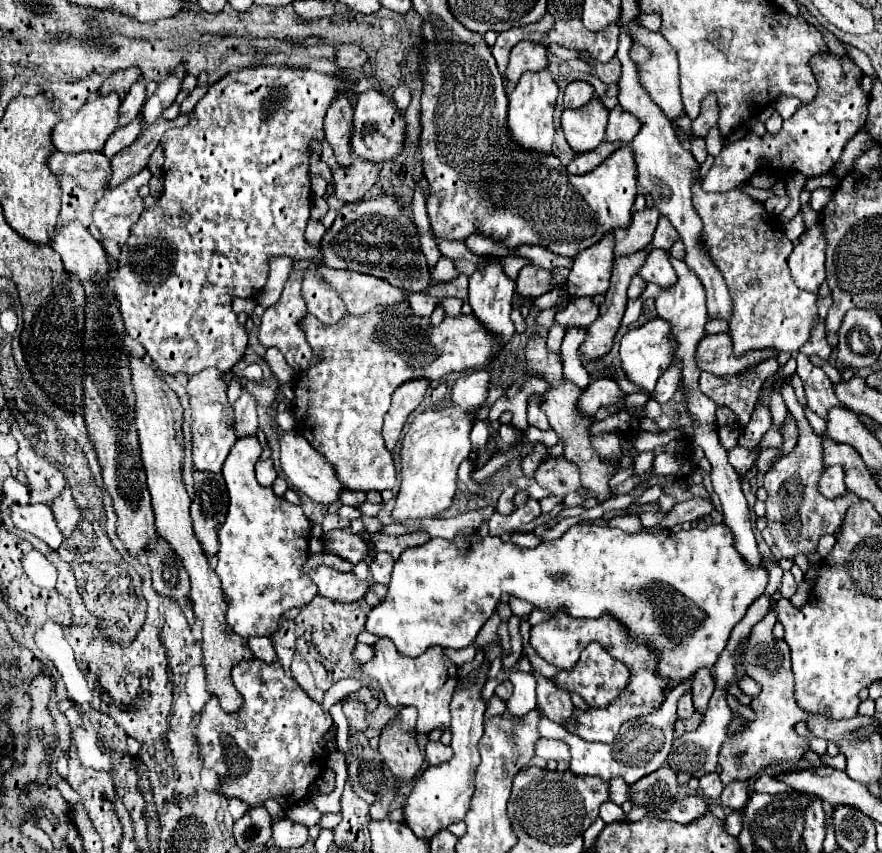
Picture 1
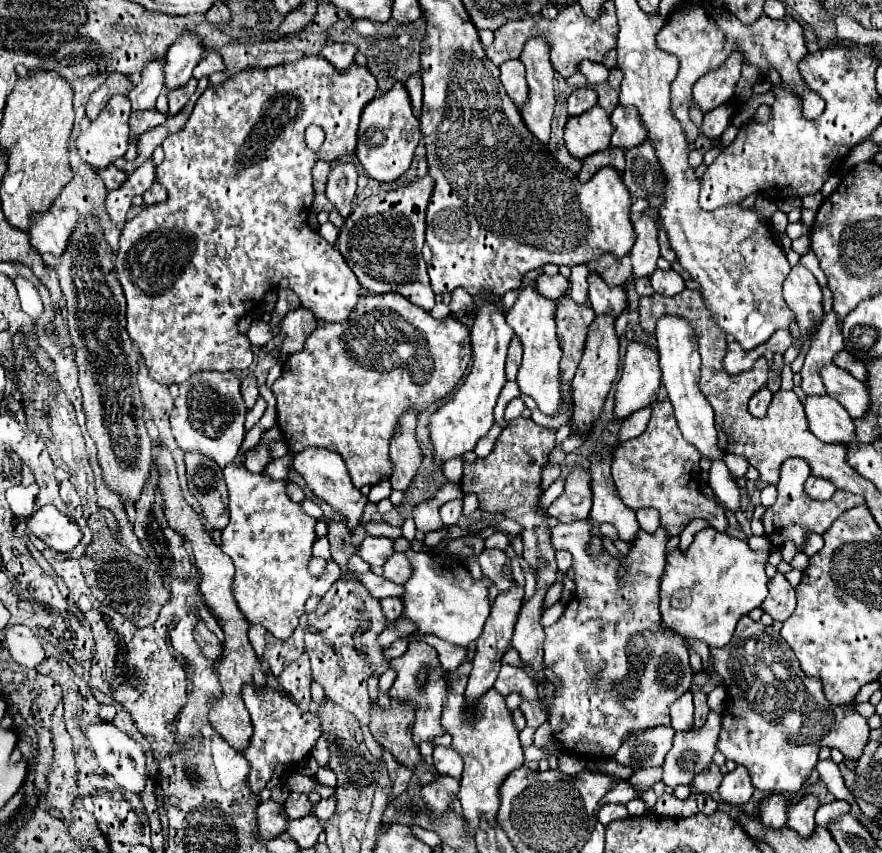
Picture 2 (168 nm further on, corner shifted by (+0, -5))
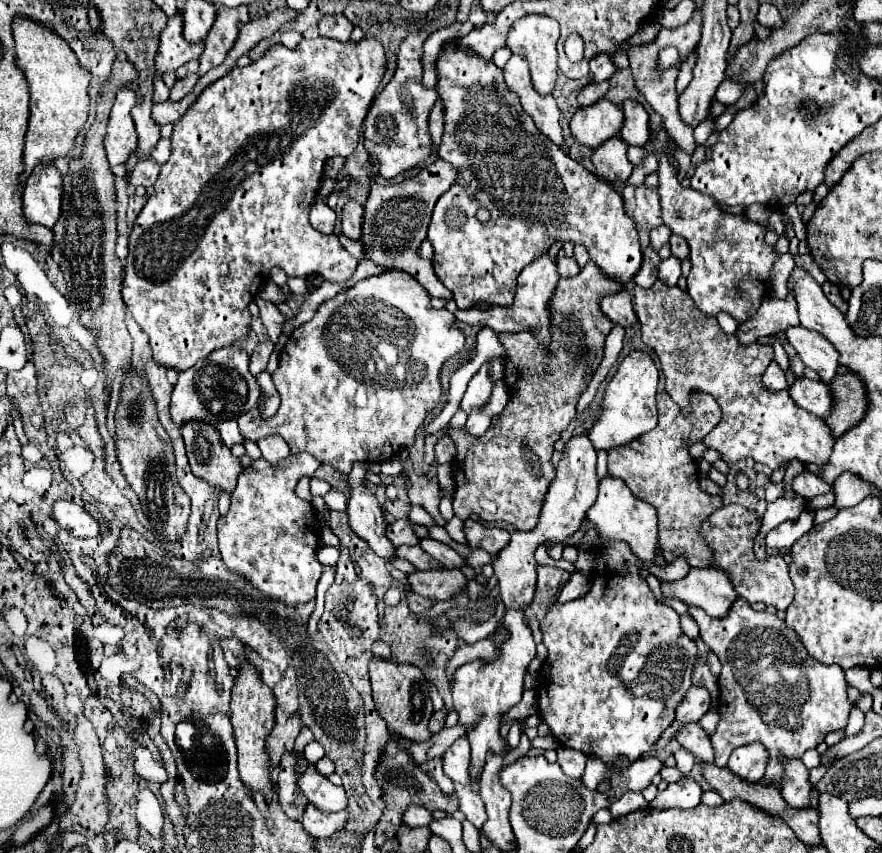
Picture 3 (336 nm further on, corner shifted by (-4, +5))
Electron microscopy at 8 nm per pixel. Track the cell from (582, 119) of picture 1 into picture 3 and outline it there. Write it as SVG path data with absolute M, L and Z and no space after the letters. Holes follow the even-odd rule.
M602 98L592 106L578 108L570 122L570 128L580 144L588 148L598 148L602 142L620 134L622 124L624 124L622 108Z

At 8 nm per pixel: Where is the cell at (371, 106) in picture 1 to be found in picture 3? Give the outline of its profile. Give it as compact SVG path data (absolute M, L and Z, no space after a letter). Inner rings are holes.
M410 32L398 50L398 68L386 88L372 102L364 120L364 146L368 154L380 160L380 176L386 180L404 174L406 170L422 164L432 154L432 138L428 132L428 114L434 106L438 92L422 84L422 44L428 32Z

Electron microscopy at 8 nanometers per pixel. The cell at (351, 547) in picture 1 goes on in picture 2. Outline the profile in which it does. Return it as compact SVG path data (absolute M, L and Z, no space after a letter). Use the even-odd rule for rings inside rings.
M366 536L364 542L358 546L358 556L374 566L384 566L388 556L392 556L392 540L390 538L372 538Z

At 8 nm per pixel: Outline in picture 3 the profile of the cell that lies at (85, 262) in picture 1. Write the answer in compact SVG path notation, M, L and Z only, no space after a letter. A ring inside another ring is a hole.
M54 162L48 166L38 164L26 180L26 188L22 194L24 216L28 222L42 224L52 228L60 218L60 202L62 202L62 176Z

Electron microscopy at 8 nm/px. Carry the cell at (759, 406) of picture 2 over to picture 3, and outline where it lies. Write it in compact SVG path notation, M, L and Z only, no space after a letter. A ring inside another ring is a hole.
M770 362L770 366L766 368L766 372L764 372L764 376L762 376L762 382L764 382L764 388L768 388L770 392L786 390L786 388L788 388L784 370L782 370L776 362Z

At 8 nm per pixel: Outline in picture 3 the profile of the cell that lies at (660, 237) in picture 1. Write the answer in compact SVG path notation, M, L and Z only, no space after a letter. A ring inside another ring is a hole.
M672 234L672 236L670 236L670 246L672 246L672 254L674 254L674 256L678 256L680 260L688 258L690 248L688 248L688 244L686 244L686 240L684 240L682 236Z

